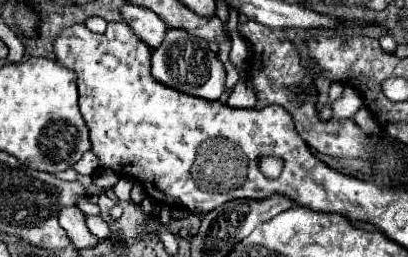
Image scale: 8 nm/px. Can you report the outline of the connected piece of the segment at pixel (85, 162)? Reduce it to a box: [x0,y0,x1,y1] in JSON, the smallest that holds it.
[75,152,99,174]

